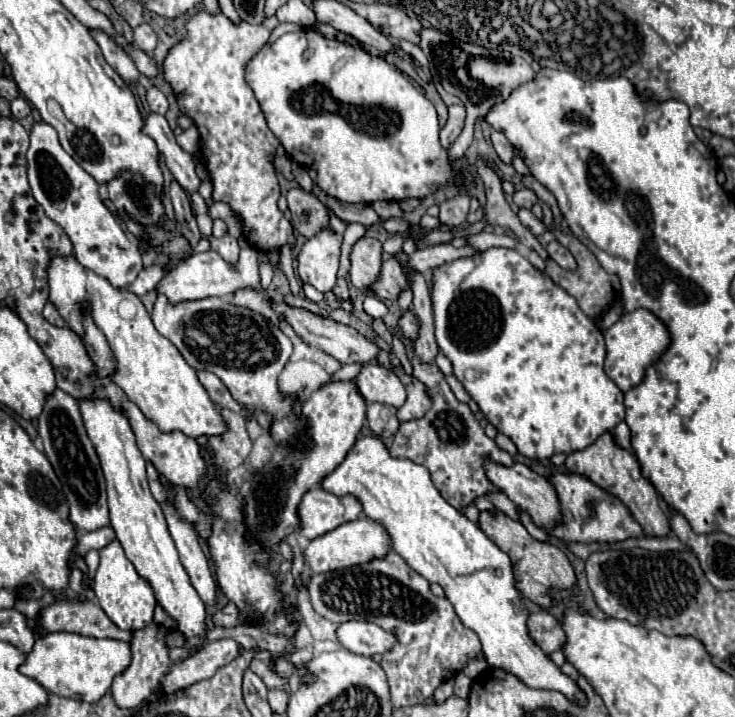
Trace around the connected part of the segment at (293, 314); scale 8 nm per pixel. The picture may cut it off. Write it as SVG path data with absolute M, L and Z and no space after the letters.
M283 302L279 304L271 304L275 308L275 312L281 312L287 316L289 324L295 328L297 336L307 342L307 344L313 344L313 346L319 346L321 350L325 350L327 354L331 354L335 360L339 360L341 364L351 364L351 362L359 362L359 364L367 364L369 360L375 358L375 354L379 352L379 346L369 342L365 336L361 336L357 330L349 328L349 326L343 326L343 324L337 324L329 318L321 318L317 314L311 314L307 310L297 310L297 308L289 308L285 306Z

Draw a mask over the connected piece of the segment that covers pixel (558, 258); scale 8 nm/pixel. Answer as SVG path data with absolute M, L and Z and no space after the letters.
M557 240L549 242L547 252L549 252L549 258L555 260L561 268L565 268L565 270L573 270L573 268L575 268L575 258L573 258L571 252L569 252L565 246L561 246Z

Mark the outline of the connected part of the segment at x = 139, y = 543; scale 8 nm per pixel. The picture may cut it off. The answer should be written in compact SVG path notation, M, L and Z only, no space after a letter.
M81 398L79 410L87 436L97 450L107 480L111 528L115 530L115 536L121 542L127 558L133 562L137 574L153 588L157 604L165 610L169 618L175 620L177 632L185 636L185 648L189 650L189 656L195 656L207 644L205 604L199 600L195 588L191 586L191 580L179 560L177 548L167 530L163 508L149 490L145 458L137 448L131 422L107 398Z

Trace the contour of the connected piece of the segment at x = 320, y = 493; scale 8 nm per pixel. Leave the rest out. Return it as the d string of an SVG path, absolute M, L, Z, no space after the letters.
M317 484L311 492L307 492L307 496L303 496L303 502L299 504L301 530L296 536L301 552L313 538L327 534L345 522L357 520L361 514L363 506L355 496L335 496Z

